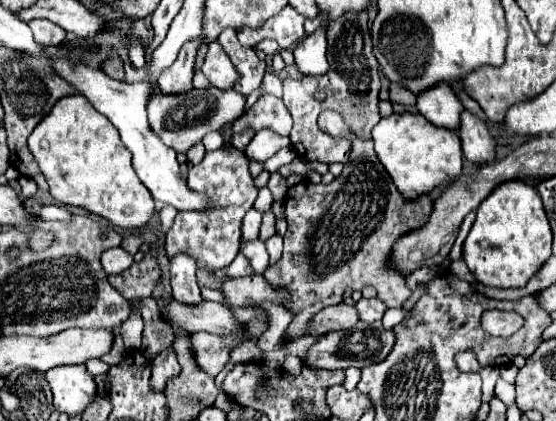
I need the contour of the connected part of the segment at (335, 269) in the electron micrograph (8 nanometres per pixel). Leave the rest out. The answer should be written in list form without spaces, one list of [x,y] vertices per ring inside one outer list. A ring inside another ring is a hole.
[[[354,139],[350,161],[344,165],[340,177],[330,185],[298,183],[288,189],[284,205],[288,221],[284,253],[264,277],[270,285],[284,285],[294,293],[294,303],[286,305],[294,311],[294,321],[286,329],[288,339],[306,335],[310,317],[328,305],[340,303],[346,289],[364,289],[370,285],[378,289],[378,297],[386,307],[400,307],[410,297],[406,279],[394,273],[386,261],[394,241],[426,221],[432,199],[428,195],[406,199],[378,161],[372,141]],[[338,193],[344,193],[344,217],[336,213],[334,199]]]

